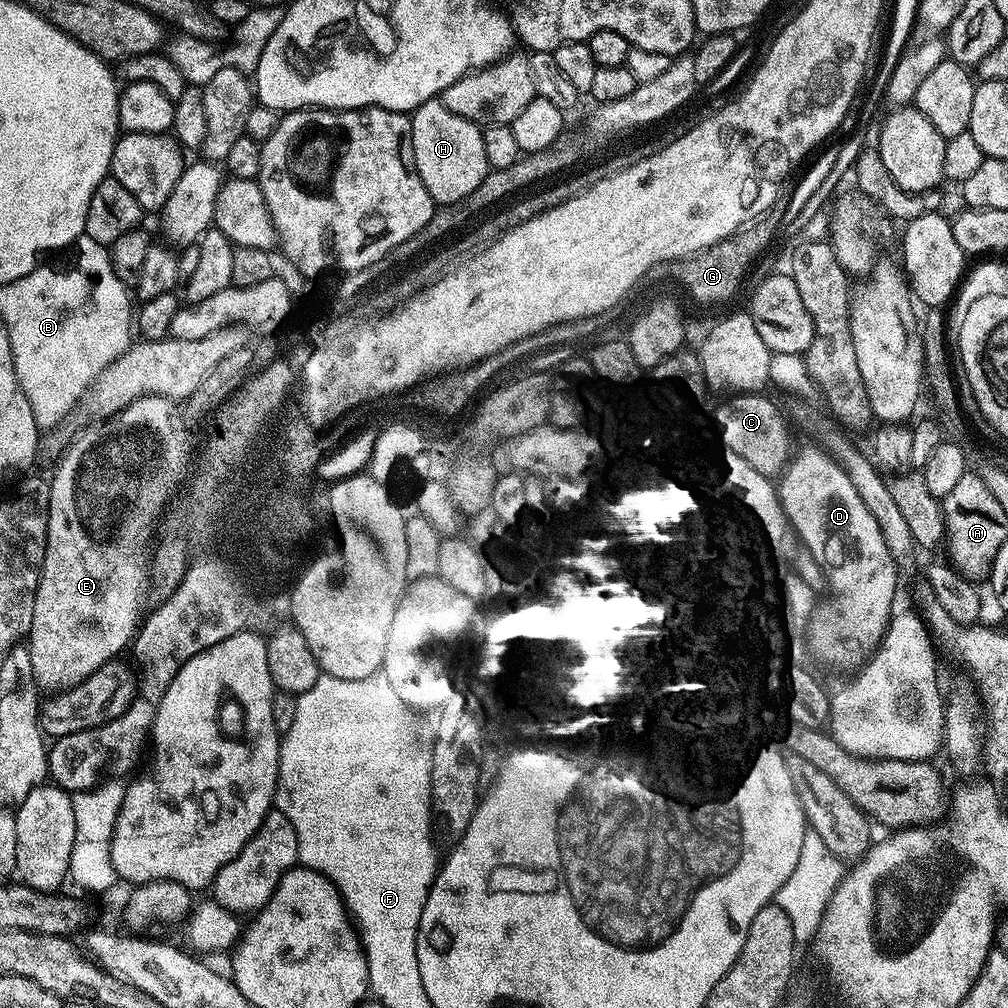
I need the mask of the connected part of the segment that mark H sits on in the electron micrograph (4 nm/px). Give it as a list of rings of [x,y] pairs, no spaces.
[[[440,98],[427,100],[419,104],[411,113],[410,119],[412,122],[412,149],[414,150],[416,173],[422,178],[422,186],[426,186],[432,201],[437,205],[454,203],[473,194],[474,190],[482,185],[483,179],[490,171],[486,162],[486,146],[482,146],[484,134],[481,125],[454,114]]]

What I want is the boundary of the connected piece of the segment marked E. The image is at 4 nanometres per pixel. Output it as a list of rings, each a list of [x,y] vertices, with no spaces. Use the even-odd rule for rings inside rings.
[[[139,396],[130,402],[120,412],[101,419],[100,424],[92,424],[84,428],[68,444],[56,473],[50,476],[52,489],[50,490],[50,510],[48,511],[48,537],[46,538],[46,558],[42,562],[38,590],[34,598],[34,618],[26,637],[26,647],[30,654],[30,666],[36,679],[37,688],[48,694],[64,691],[81,684],[90,674],[94,674],[103,664],[111,664],[124,647],[133,643],[145,615],[144,603],[149,603],[149,568],[152,562],[154,537],[158,532],[158,525],[165,515],[164,507],[168,499],[176,492],[176,487],[184,480],[188,472],[188,459],[192,456],[192,440],[188,437],[189,421],[186,419],[181,405],[174,400],[167,400],[164,396]]]

